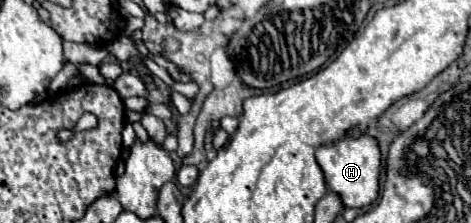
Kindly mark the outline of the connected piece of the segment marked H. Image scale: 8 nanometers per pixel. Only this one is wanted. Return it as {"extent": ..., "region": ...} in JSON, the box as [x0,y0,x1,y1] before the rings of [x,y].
{"extent":[315,133,381,207],"region":[[[347,133],[337,143],[319,147],[315,157],[319,167],[323,169],[329,191],[339,193],[345,207],[367,207],[377,199],[381,179],[381,149],[375,137],[371,137],[369,133],[361,133],[359,137]]]}

